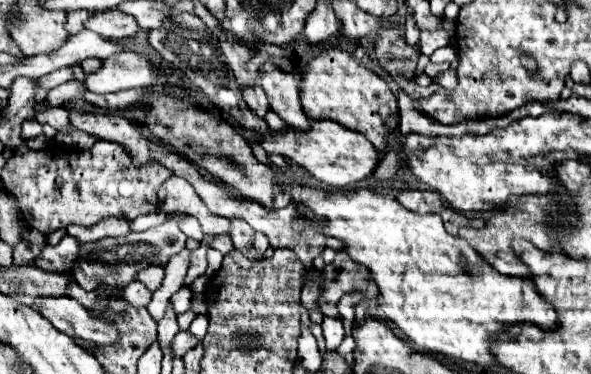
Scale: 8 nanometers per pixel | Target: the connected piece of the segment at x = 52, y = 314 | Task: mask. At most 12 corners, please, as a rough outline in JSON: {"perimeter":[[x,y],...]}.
{"perimeter":[[40,296],[32,308],[70,338],[110,344],[118,330],[68,296]]}

